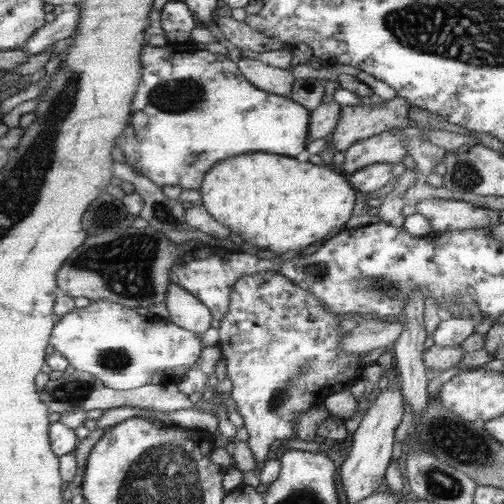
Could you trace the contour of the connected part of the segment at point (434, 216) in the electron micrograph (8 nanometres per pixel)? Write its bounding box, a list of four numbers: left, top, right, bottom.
[415,197,499,232]

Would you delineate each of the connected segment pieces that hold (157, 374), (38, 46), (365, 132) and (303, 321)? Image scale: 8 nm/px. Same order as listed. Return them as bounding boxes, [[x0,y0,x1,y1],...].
[[52,301,202,390],[20,6,80,56],[332,96,411,151],[217,270,367,464]]

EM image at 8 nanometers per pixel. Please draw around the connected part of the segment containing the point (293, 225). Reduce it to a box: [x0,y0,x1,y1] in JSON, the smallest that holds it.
[199,153,356,255]

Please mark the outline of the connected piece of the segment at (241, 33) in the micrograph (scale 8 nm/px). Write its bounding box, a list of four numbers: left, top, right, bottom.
[216,15,282,54]

